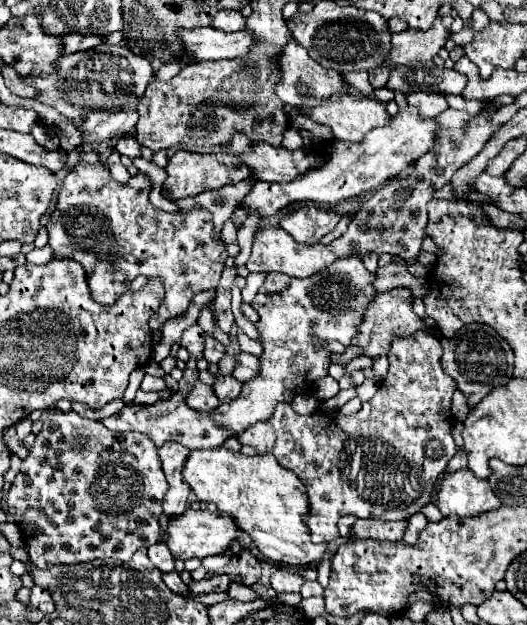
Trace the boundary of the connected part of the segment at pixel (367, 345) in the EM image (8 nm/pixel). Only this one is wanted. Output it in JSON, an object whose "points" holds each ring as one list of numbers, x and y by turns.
{"points":[[395,288,391,292,383,292,383,294,377,294,365,314,363,314,363,320,357,328,357,334,351,342,353,348,361,348,363,350,363,356,369,356,369,358,375,358,375,356,381,356,381,354,387,354,387,348,391,346,391,338,393,336,407,336,409,332,415,332,419,328,423,330,429,330,421,320,419,316,411,310,411,300,413,300,413,294,411,290,407,288]]}

